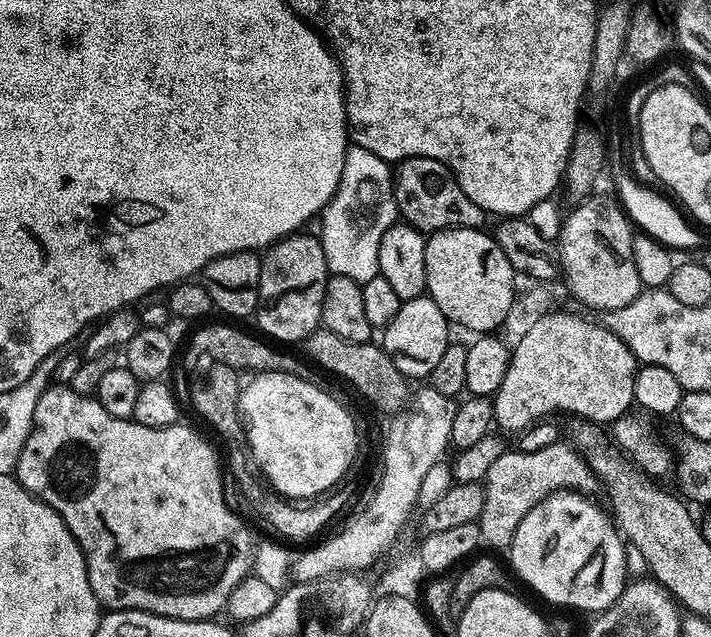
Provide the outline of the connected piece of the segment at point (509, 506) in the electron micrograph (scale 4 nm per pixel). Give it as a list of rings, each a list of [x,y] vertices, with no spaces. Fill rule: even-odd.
[[[557,442],[546,446],[542,450],[522,452],[519,450],[506,450],[490,466],[486,479],[483,481],[486,494],[486,506],[478,521],[480,525],[480,538],[485,545],[492,548],[511,549],[512,539],[516,533],[518,522],[534,510],[536,504],[541,504],[548,496],[555,492],[578,492],[592,494],[598,479],[583,451],[571,448],[565,442]]]

